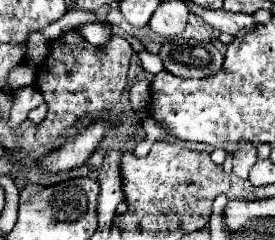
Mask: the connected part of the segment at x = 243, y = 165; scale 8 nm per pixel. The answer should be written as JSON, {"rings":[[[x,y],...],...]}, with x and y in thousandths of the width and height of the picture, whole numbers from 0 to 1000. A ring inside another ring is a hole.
{"rings":[[[873,604],[873,638],[858,638],[851,654],[851,721],[873,746],[902,746],[909,696],[931,679],[931,629],[916,621],[916,604]]]}

